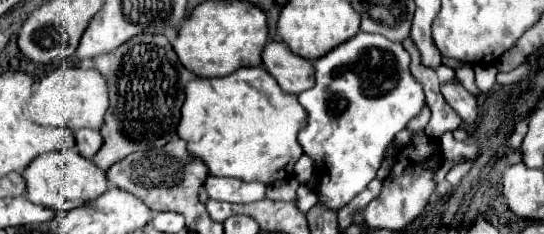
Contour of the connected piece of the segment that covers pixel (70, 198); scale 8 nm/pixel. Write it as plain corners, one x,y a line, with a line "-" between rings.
64,149
54,153
44,153
42,157
30,161
30,165
22,171
22,177
26,181
26,193
24,197
46,205
54,211
70,211
80,205
84,205
90,199
96,199
108,189
106,173
98,169
92,161
78,155
76,149

